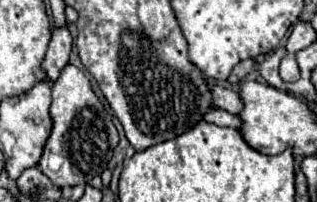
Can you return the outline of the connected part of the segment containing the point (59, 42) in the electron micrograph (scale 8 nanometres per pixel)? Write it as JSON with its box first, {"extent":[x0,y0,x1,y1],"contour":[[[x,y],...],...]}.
{"extent":[42,27,72,81],"contour":[[[54,27],[52,29],[52,39],[48,45],[48,53],[46,59],[42,63],[46,75],[50,81],[56,81],[60,75],[60,69],[68,63],[68,55],[70,55],[70,47],[72,47],[72,37],[68,27]]]}

